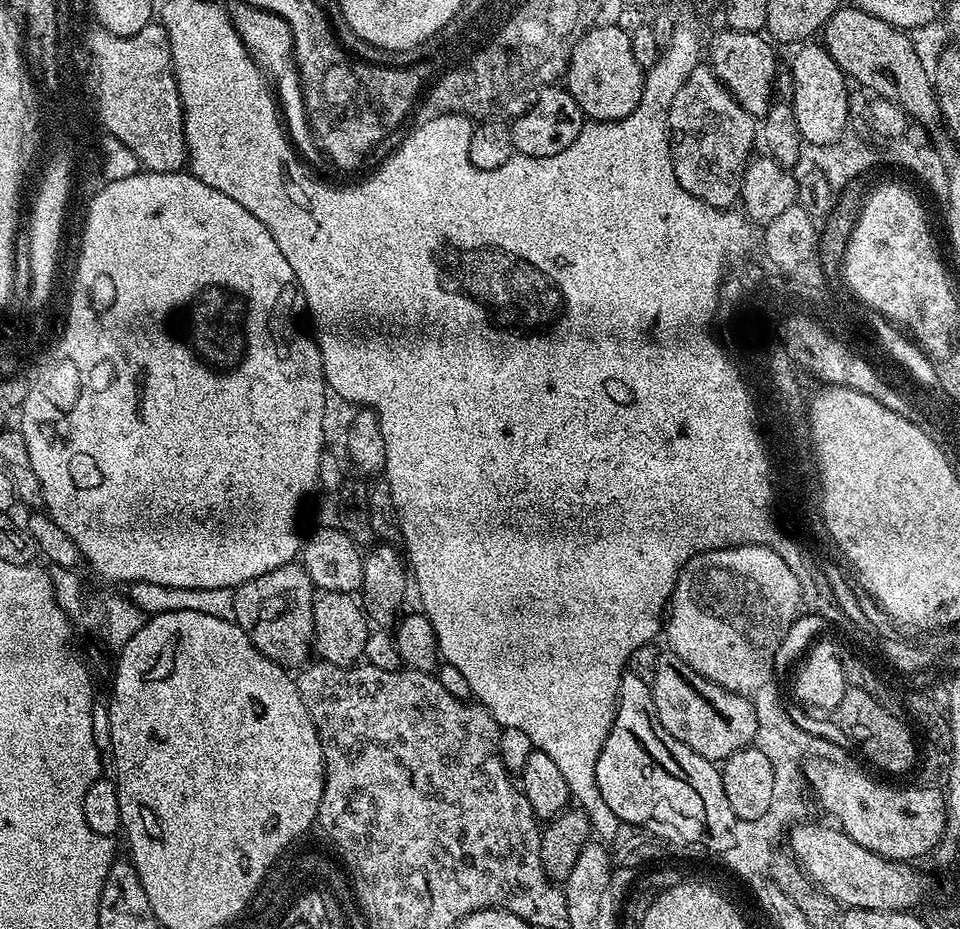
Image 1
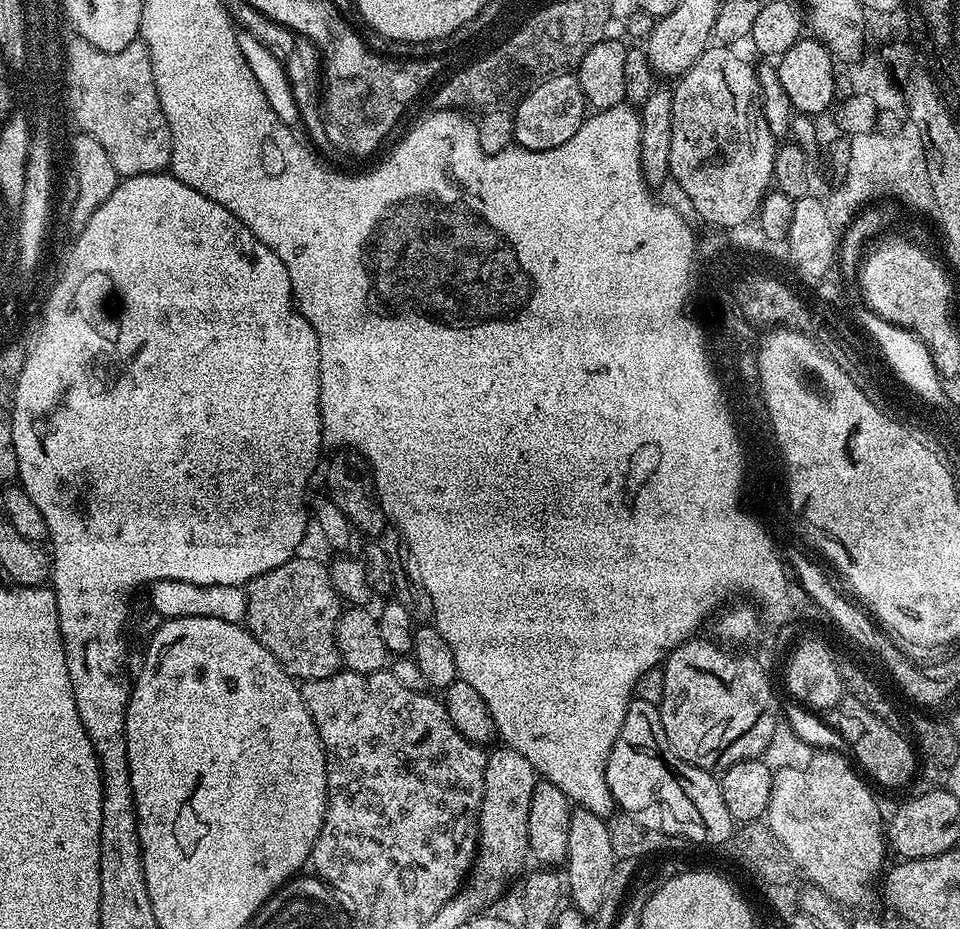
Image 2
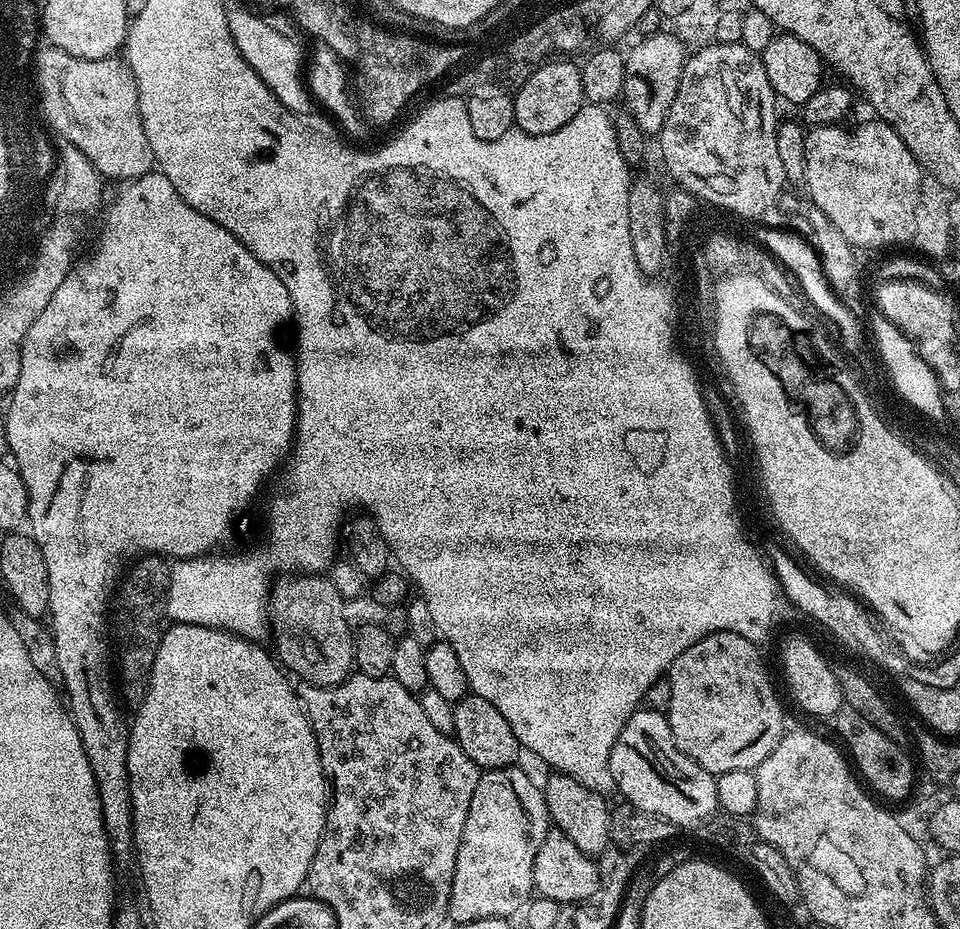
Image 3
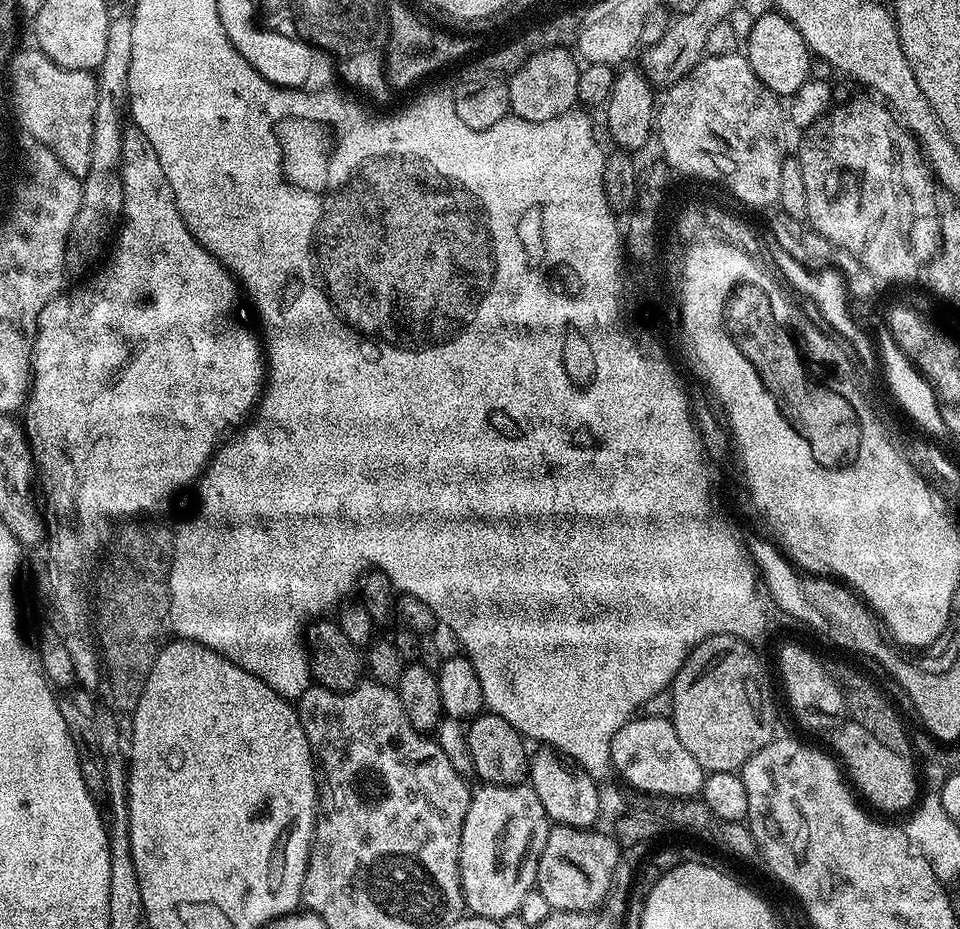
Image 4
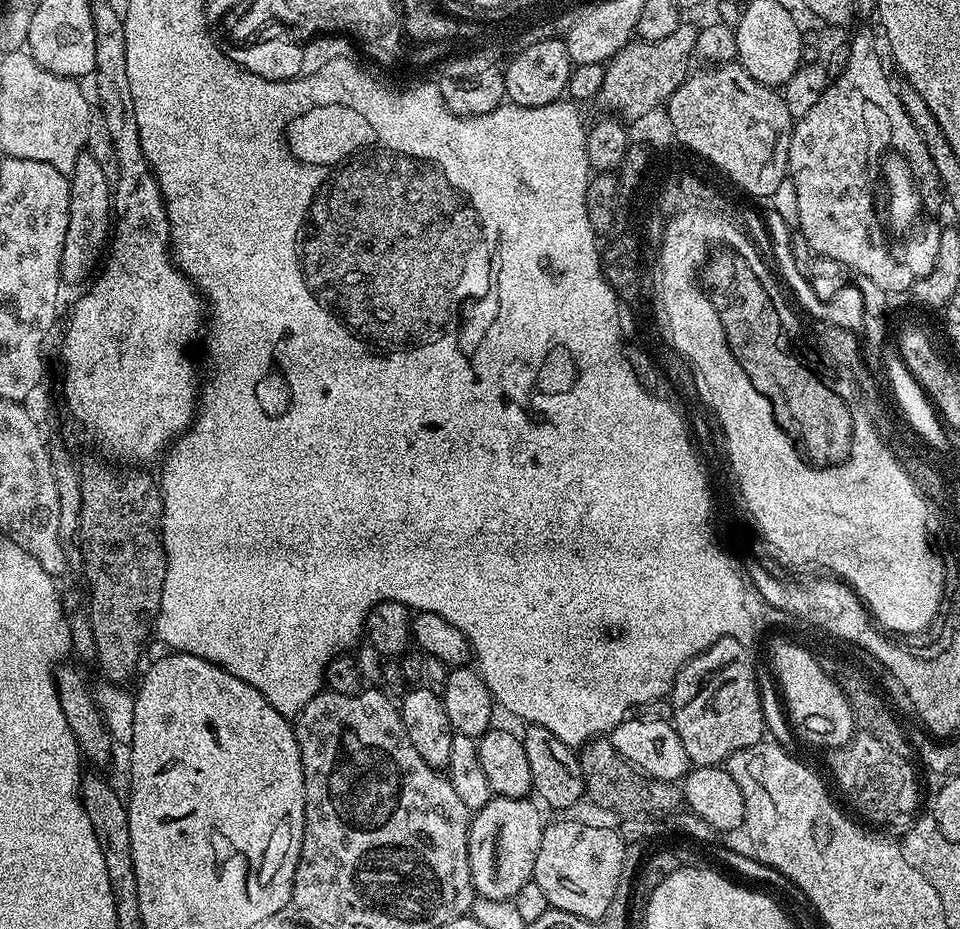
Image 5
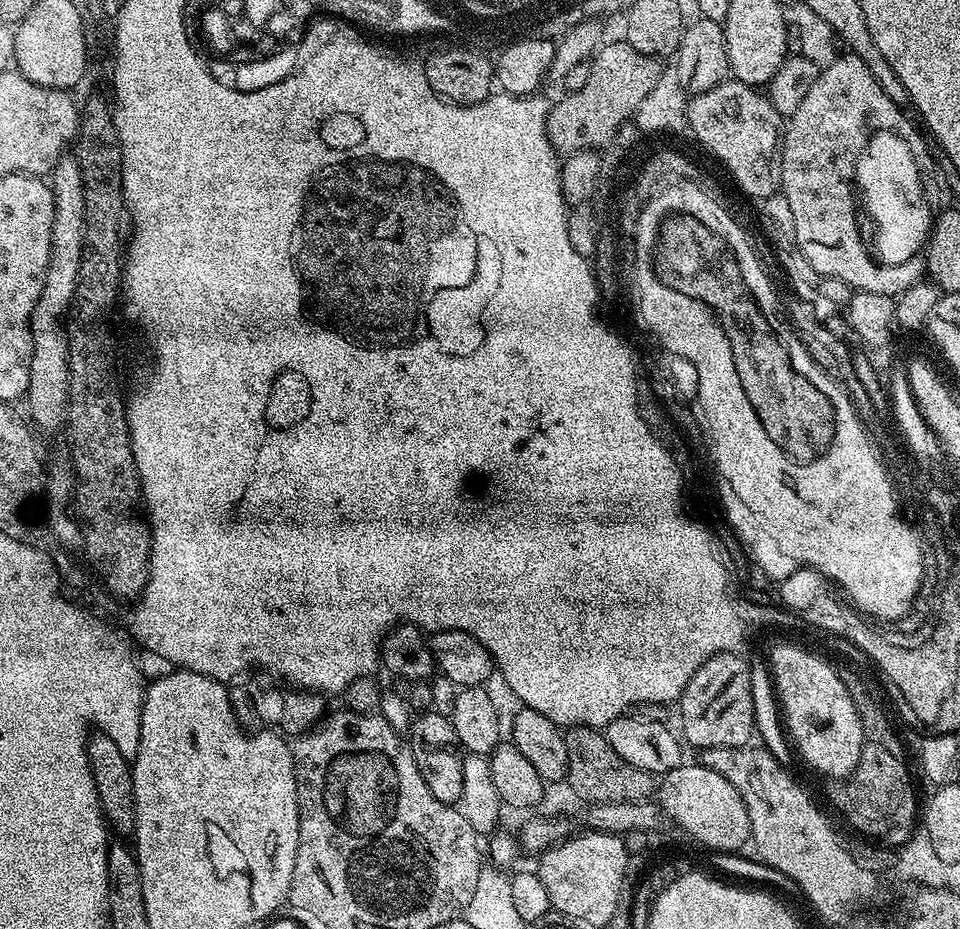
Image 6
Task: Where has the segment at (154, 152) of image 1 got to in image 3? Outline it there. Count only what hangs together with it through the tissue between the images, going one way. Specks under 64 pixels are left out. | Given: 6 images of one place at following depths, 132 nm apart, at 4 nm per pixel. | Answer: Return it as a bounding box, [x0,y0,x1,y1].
[40,52,153,182]

